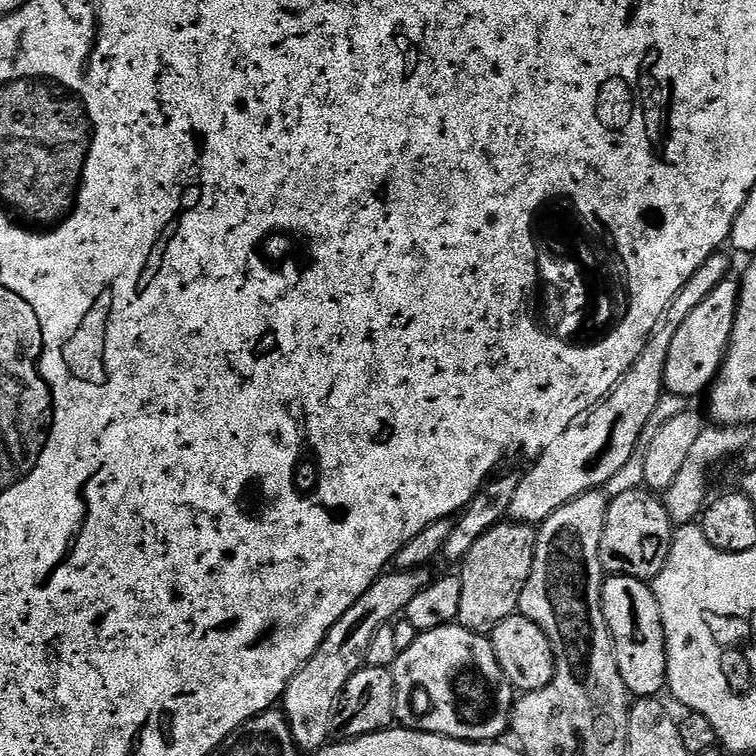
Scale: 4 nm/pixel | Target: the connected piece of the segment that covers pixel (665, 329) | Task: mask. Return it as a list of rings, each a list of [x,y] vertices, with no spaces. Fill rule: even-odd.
[[[718,251],[682,286],[682,290],[674,298],[670,306],[658,318],[642,354],[630,366],[628,373],[614,386],[614,390],[605,400],[599,400],[594,407],[579,416],[565,430],[562,438],[558,438],[550,447],[545,448],[535,457],[532,469],[521,475],[518,490],[514,490],[514,498],[508,507],[508,516],[513,521],[539,526],[562,506],[566,506],[583,492],[595,492],[603,489],[610,478],[620,476],[628,468],[630,454],[640,447],[640,435],[644,432],[646,422],[654,414],[660,397],[665,395],[664,371],[666,370],[666,354],[670,354],[670,338],[674,338],[678,326],[686,322],[690,310],[718,286],[718,282],[729,279],[728,260],[723,251]]]

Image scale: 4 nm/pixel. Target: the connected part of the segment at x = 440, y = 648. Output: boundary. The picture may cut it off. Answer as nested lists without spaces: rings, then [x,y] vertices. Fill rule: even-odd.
[[[459,622],[447,624],[438,630],[419,633],[414,642],[405,652],[396,657],[395,664],[390,669],[394,678],[394,710],[396,711],[396,720],[405,728],[413,728],[419,732],[429,732],[439,736],[449,736],[455,740],[475,740],[477,742],[496,742],[501,739],[503,732],[507,733],[510,728],[510,713],[514,703],[514,689],[508,679],[502,674],[498,666],[498,660],[492,649],[492,641],[487,635],[472,632],[469,628],[464,628]]]

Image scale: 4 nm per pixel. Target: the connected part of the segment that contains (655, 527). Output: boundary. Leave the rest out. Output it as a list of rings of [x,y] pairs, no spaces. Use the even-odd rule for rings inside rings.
[[[625,487],[618,495],[611,497],[608,502],[608,513],[604,519],[602,526],[602,538],[598,542],[598,558],[602,562],[605,573],[613,576],[633,576],[645,582],[651,582],[656,579],[656,575],[662,570],[662,566],[666,566],[666,558],[670,554],[670,546],[674,539],[674,525],[670,517],[668,517],[667,510],[664,508],[663,499],[659,495],[653,494],[651,491],[645,490],[643,487],[628,488]]]

